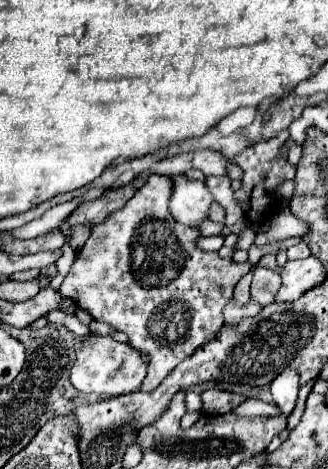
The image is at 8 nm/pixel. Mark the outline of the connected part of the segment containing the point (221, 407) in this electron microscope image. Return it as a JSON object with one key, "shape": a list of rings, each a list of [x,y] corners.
{"shape":[[[212,388],[202,394],[202,410],[206,414],[226,414],[228,410],[232,410],[244,400],[246,400],[244,394],[234,394],[234,392]]]}

